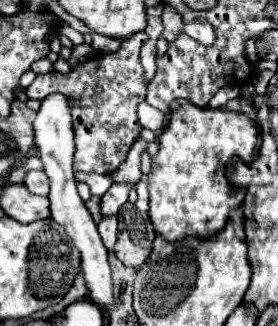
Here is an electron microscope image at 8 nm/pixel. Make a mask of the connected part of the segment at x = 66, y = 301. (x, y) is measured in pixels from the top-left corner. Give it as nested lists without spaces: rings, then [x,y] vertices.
[[[79,273],[69,291],[62,299],[63,310],[71,303],[83,299],[87,296],[87,289],[83,275]]]

